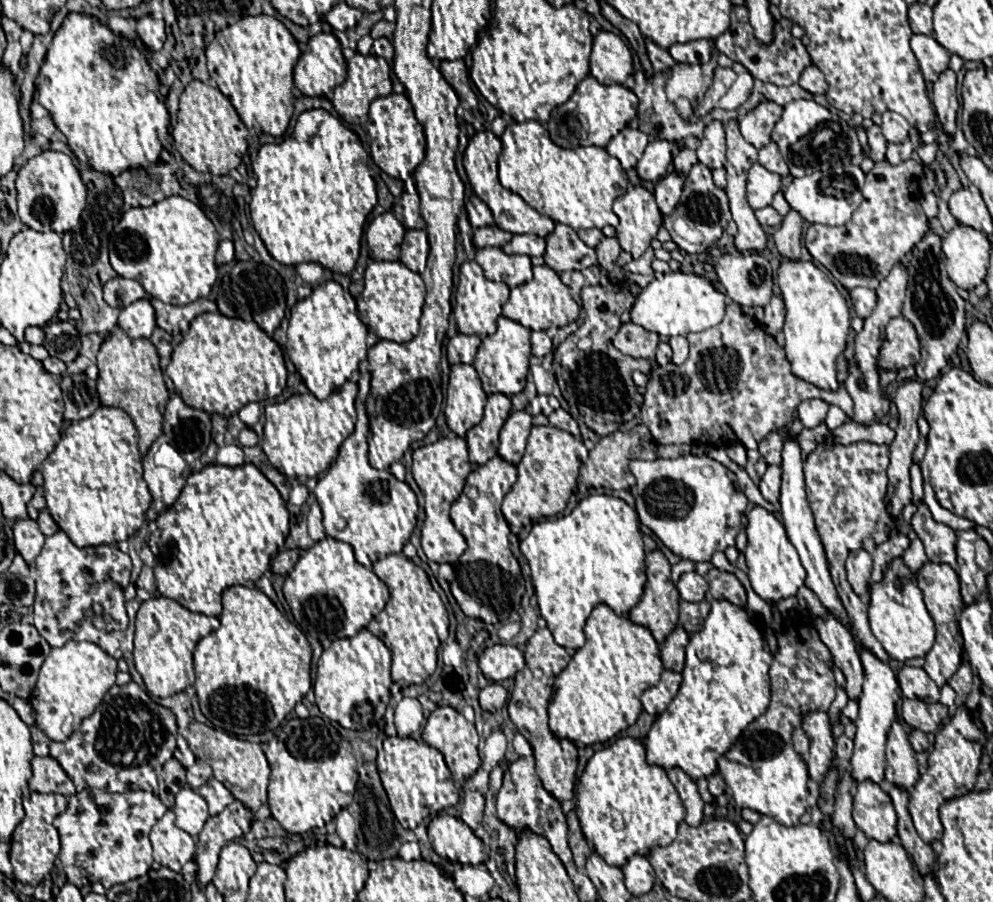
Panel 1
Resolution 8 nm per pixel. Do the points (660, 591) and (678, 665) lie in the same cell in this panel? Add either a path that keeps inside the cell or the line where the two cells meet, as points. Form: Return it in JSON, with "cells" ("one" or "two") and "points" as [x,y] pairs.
{"cells":"two","points":[[660,646],[662,646],[668,635],[679,624]]}

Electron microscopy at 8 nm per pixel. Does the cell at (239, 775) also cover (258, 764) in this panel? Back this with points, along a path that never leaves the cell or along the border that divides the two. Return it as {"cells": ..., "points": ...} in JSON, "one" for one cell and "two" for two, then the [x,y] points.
{"cells":"one","points":[[244,764]]}

